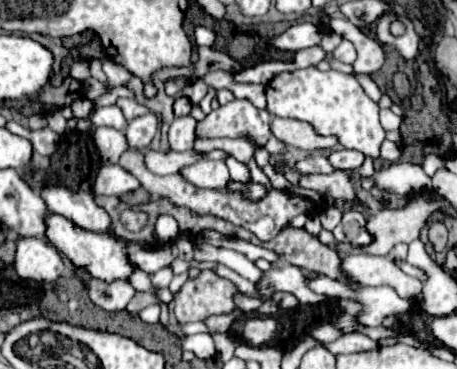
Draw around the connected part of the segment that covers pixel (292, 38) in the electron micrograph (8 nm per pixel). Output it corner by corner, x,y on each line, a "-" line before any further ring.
294,24
290,26
282,36
274,38
274,40
268,40
268,44
280,48
280,50
302,50
302,48
310,48
310,46
316,46
320,44
324,32
316,26
316,24

